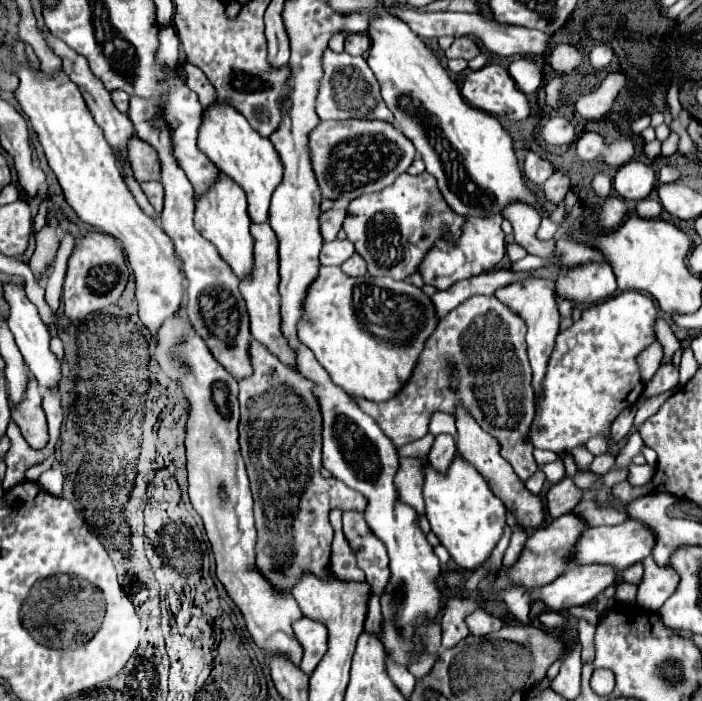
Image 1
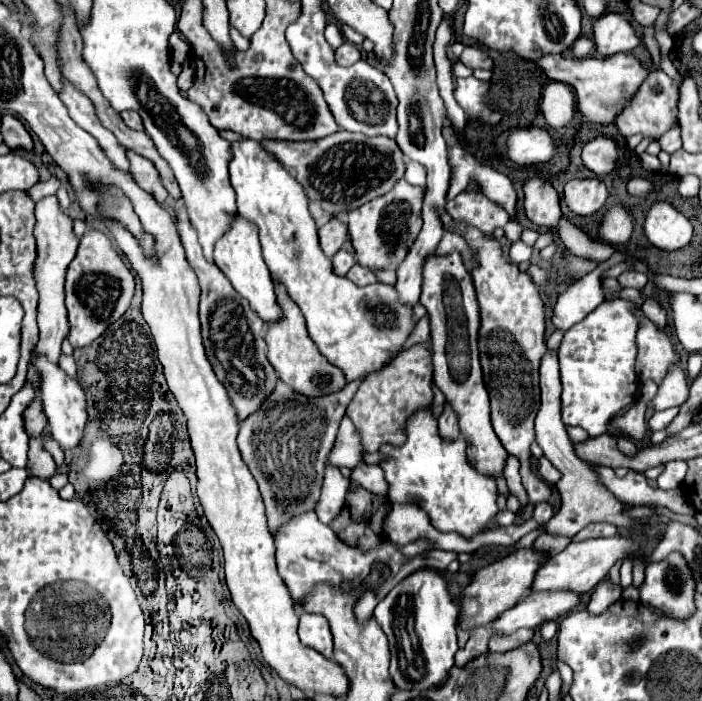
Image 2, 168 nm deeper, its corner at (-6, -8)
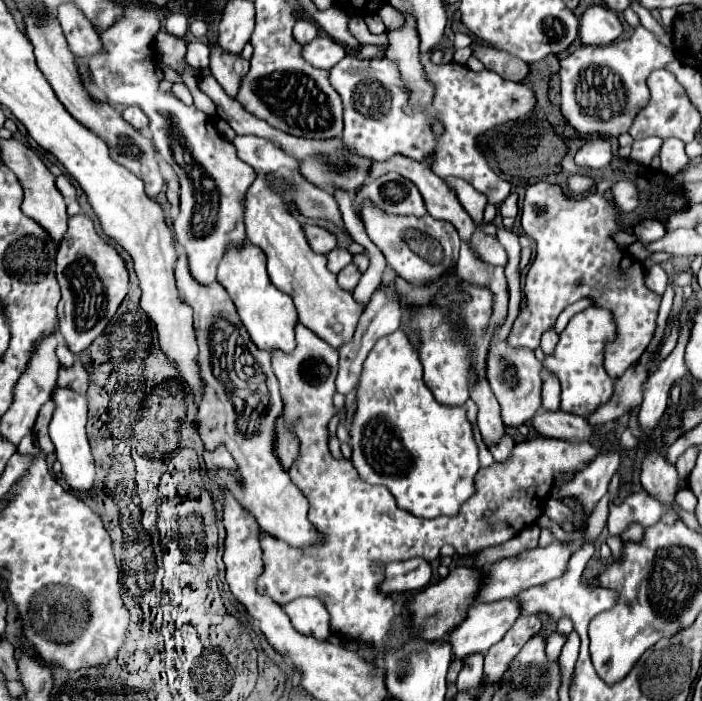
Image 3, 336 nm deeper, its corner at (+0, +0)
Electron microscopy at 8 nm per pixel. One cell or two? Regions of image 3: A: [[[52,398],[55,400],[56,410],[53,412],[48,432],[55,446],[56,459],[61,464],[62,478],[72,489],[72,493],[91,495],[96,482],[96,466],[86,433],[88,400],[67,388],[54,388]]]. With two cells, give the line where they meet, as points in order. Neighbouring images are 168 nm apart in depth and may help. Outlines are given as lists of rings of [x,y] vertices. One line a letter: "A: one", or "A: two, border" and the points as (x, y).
A: one

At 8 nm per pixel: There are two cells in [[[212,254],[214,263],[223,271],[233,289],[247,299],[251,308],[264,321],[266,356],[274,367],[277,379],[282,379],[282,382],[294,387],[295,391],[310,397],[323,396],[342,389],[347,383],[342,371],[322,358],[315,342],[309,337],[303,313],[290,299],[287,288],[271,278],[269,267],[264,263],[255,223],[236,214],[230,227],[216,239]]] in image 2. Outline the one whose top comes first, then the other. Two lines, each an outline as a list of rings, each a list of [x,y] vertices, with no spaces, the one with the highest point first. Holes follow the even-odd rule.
[[[236,214],[230,227],[216,239],[212,251],[214,263],[223,271],[223,274],[230,281],[233,289],[247,299],[251,308],[260,316],[264,323],[281,318],[281,311],[277,305],[274,290],[274,279],[262,254],[259,232],[255,223],[250,222],[242,215]]]
[[[274,282],[274,290],[277,305],[281,311],[281,318],[264,323],[266,334],[264,335],[267,344],[266,356],[269,363],[274,367],[277,379],[294,387],[295,391],[302,392],[310,397],[323,396],[328,393],[339,391],[346,385],[343,373],[335,366],[322,358],[315,342],[309,337],[306,320],[299,307],[296,307],[281,282]]]

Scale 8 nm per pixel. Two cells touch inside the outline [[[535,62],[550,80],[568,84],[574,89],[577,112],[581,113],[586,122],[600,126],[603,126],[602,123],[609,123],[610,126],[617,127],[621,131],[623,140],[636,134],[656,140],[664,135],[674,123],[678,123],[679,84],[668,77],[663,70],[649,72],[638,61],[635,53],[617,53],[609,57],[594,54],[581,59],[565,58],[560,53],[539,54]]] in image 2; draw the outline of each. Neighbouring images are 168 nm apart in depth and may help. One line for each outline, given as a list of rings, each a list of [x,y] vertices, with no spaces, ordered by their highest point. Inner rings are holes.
[[[560,53],[539,54],[535,61],[552,81],[568,84],[575,91],[577,112],[590,124],[609,123],[613,126],[617,115],[627,106],[628,101],[639,90],[649,70],[642,66],[635,53],[617,53],[609,57],[597,54],[587,58],[565,58]]]
[[[663,70],[649,72],[639,90],[615,118],[613,127],[621,131],[623,140],[636,134],[643,135],[644,138],[659,139],[674,123],[678,123],[679,89],[679,84],[668,77]]]

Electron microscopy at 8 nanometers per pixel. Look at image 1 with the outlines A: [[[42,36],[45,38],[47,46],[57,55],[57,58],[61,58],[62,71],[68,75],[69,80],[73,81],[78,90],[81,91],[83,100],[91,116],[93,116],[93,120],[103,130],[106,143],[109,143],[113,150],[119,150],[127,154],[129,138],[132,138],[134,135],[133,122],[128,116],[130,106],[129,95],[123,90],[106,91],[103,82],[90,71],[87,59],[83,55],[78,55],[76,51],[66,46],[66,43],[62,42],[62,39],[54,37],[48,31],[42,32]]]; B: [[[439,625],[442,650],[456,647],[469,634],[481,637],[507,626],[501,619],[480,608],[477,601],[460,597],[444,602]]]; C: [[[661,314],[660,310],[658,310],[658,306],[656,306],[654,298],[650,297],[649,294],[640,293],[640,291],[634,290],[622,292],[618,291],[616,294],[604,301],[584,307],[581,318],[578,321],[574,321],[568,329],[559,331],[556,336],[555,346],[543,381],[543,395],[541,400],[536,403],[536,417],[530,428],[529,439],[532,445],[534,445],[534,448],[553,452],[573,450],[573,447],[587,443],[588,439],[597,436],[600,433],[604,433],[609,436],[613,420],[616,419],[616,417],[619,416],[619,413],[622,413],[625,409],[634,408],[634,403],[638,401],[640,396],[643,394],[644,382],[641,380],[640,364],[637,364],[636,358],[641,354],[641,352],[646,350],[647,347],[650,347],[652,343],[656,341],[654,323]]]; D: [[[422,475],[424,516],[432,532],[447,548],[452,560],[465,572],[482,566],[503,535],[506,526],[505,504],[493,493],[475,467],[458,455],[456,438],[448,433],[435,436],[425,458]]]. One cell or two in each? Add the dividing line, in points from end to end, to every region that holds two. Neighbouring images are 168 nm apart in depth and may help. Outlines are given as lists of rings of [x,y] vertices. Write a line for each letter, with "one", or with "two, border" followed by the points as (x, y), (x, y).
A: two, border (110, 92), (113, 105), (118, 110), (127, 114)
B: two, border (478, 607), (464, 619), (471, 633)
C: one
D: two, border (457, 454), (453, 456), (444, 471), (437, 470), (427, 460), (425, 461)

